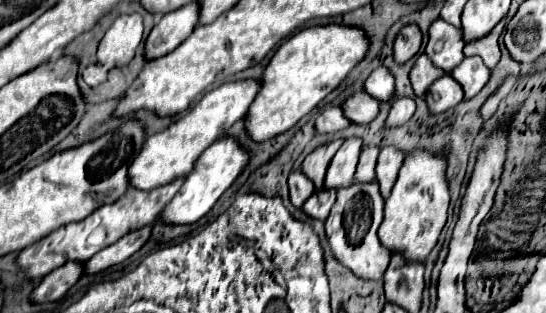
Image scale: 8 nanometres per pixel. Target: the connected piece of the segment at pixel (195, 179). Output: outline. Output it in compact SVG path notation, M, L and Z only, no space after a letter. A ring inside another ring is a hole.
M219 138L215 144L211 144L199 156L193 172L189 172L189 176L185 178L177 196L161 210L159 220L169 226L197 222L201 216L205 216L213 208L213 204L219 200L219 196L235 182L235 178L241 174L241 170L245 168L247 162L249 162L249 154L233 138Z

